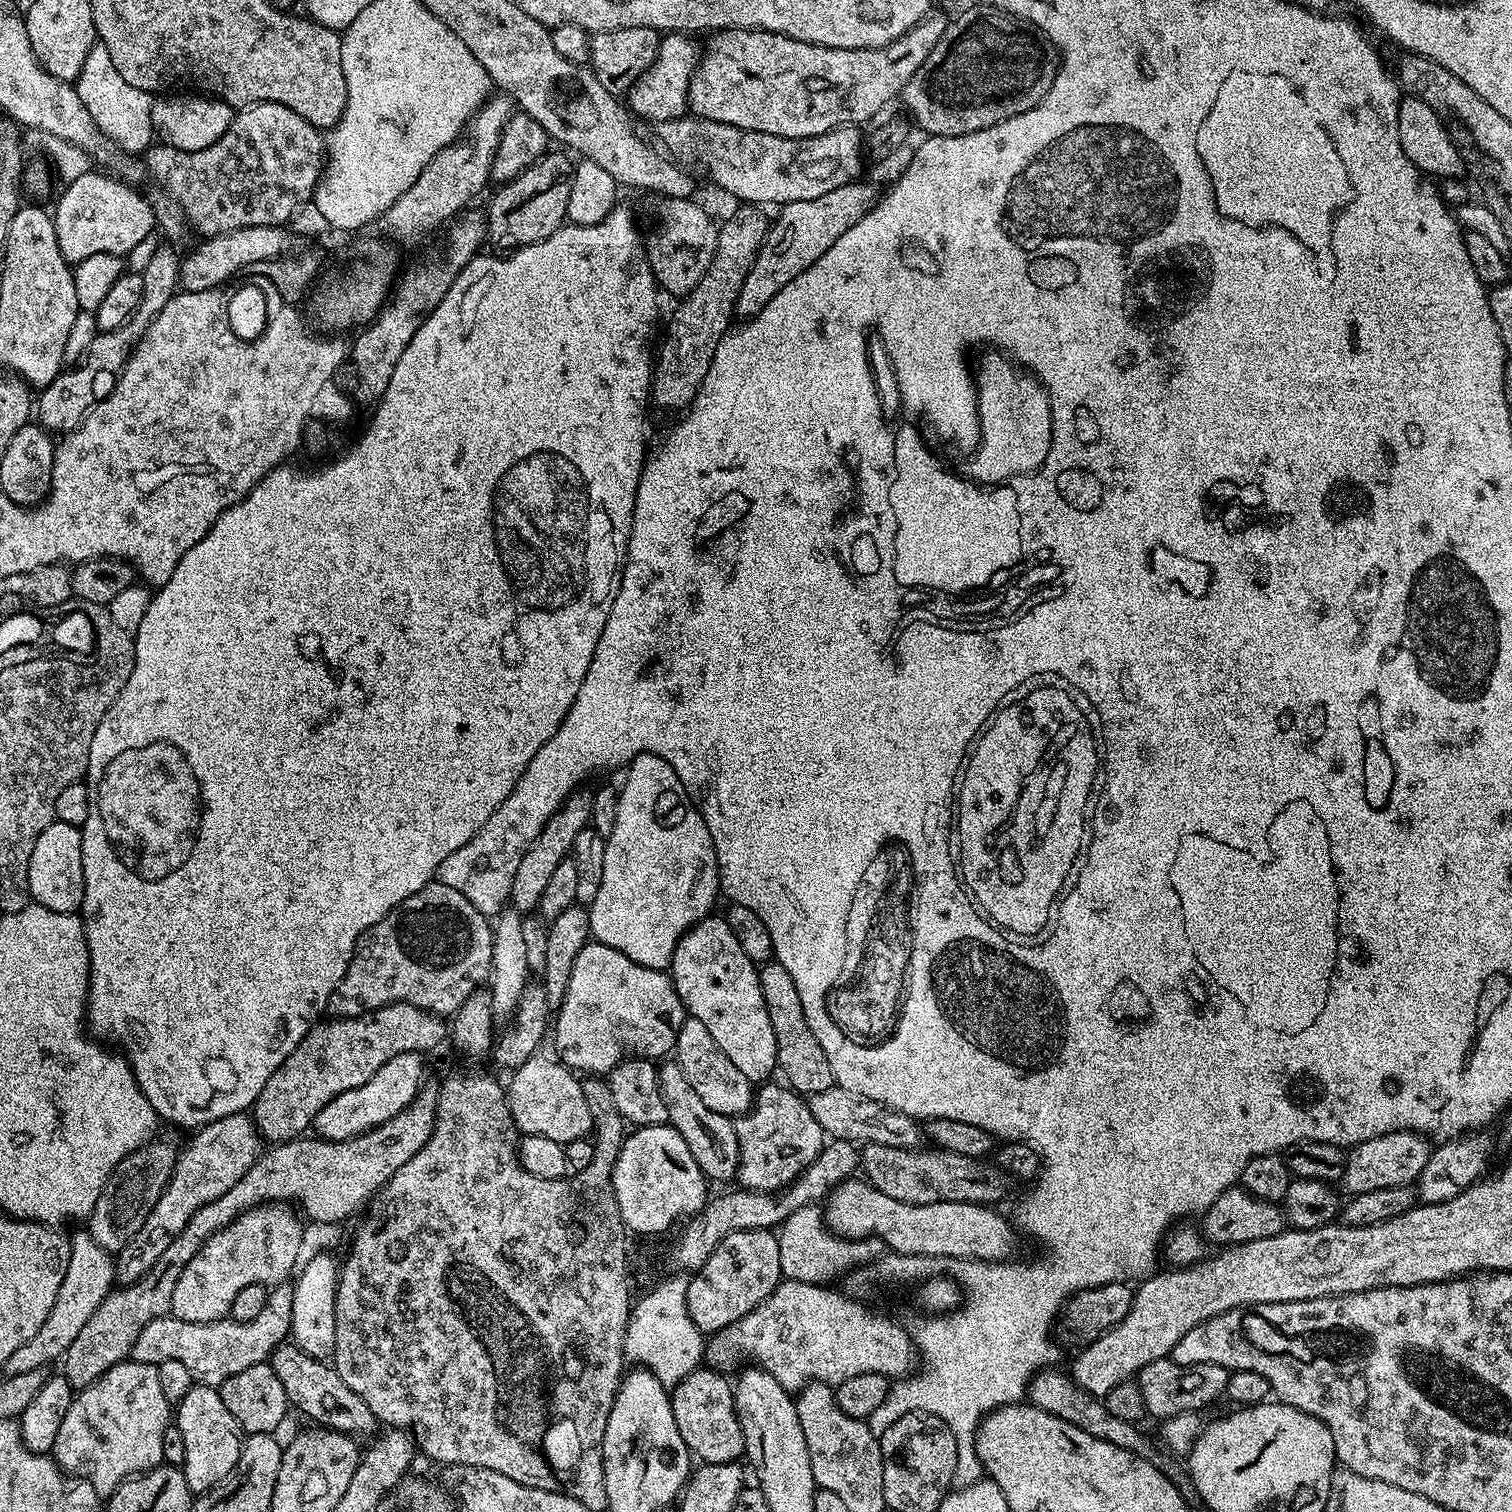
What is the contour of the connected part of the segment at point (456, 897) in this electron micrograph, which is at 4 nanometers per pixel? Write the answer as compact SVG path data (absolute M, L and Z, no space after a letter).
M439 882L430 883L422 890L418 890L418 894L410 894L410 898L406 898L397 908L390 910L390 914L386 914L386 918L382 918L382 922L370 926L370 930L366 930L358 938L346 974L342 978L342 982L338 982L334 994L330 994L327 1011L333 1017L343 1018L346 1016L366 1016L377 1012L387 1004L413 1004L441 1018L451 1017L470 998L470 994L474 994L476 989L481 987L492 975L492 938L493 925L490 923L489 917L484 916L478 910L474 910L474 906L470 906L470 902L466 902L466 898L462 894L458 894L458 890L450 890L450 886Z

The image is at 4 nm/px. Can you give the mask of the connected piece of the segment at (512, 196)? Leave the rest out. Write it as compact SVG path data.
M549 151L541 156L535 164L530 165L522 174L518 174L503 186L497 187L500 189L497 190L496 197L489 202L488 208L486 207L486 219L488 222L488 240L491 243L496 243L498 247L504 248L500 250L515 250L537 244L546 238L550 238L550 234L554 234L560 228L554 226L554 230L546 230L546 228L540 230L536 226L516 226L516 218L512 214L516 204L522 204L528 196L532 196L532 194L536 194L544 188L570 188L570 186L566 186L566 182L572 182L574 160L571 155L565 154L563 151L560 152Z

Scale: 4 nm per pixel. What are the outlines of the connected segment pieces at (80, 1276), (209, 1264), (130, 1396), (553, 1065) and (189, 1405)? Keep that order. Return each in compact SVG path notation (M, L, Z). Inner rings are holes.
M80 1230L75 1237L71 1237L70 1260L66 1266L66 1276L62 1278L62 1286L58 1286L58 1298L54 1298L54 1306L50 1306L50 1314L46 1314L46 1322L38 1329L38 1334L30 1338L2 1366L4 1376L14 1374L26 1374L26 1370L38 1370L48 1368L52 1363L59 1361L64 1352L78 1338L82 1326L90 1319L90 1314L102 1306L102 1302L114 1287L114 1256L98 1246L94 1238L86 1230Z
M283 1203L260 1204L243 1212L230 1226L215 1232L204 1248L190 1258L182 1278L178 1278L171 1315L182 1322L223 1320L230 1306L234 1306L238 1290L255 1284L283 1285L287 1281L284 1279L291 1277L297 1267L300 1243L304 1240L299 1219L301 1217Z
M129 1358L110 1366L106 1374L102 1374L93 1384L79 1389L73 1395L72 1405L70 1410L66 1410L66 1418L62 1418L62 1426L58 1430L58 1438L54 1442L51 1455L59 1464L61 1472L87 1484L97 1497L107 1498L123 1480L164 1464L162 1442L169 1427L170 1405L166 1394L162 1394L156 1365L143 1364Z
M537 1054L515 1069L512 1081L507 1081L506 1095L517 1129L524 1136L554 1138L554 1142L565 1145L583 1140L593 1131L592 1106L584 1097L583 1083L576 1081L577 1073L551 1058Z
M193 1383L186 1398L175 1405L174 1427L182 1434L182 1446L186 1446L182 1471L192 1493L208 1492L225 1483L237 1471L246 1433L238 1418L234 1418L230 1410L226 1410L226 1402L222 1402L217 1389Z

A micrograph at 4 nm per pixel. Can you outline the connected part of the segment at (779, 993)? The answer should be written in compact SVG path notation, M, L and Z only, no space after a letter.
M775 962L759 965L759 969L762 998L766 998L766 1014L770 1014L770 1024L774 1026L774 1038L778 1046L776 1063L779 1071L784 1071L783 1079L787 1087L805 1097L830 1090L836 1082L830 1058L826 1058L822 1046L818 1046L818 1038L814 1038L814 1034L810 1034L810 1026L806 1026L806 1018L802 1014L798 990L794 986L794 978L790 978L790 970Z

